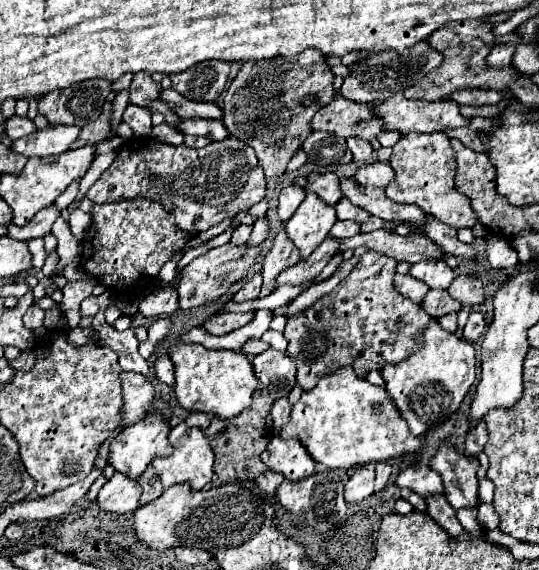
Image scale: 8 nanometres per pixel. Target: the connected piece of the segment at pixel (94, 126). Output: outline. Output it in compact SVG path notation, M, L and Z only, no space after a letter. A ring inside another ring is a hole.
M106 102L100 118L82 128L82 132L76 138L76 142L72 144L72 148L82 148L82 146L88 146L88 144L98 144L100 140L106 140L112 134L110 116L112 116L112 102Z

